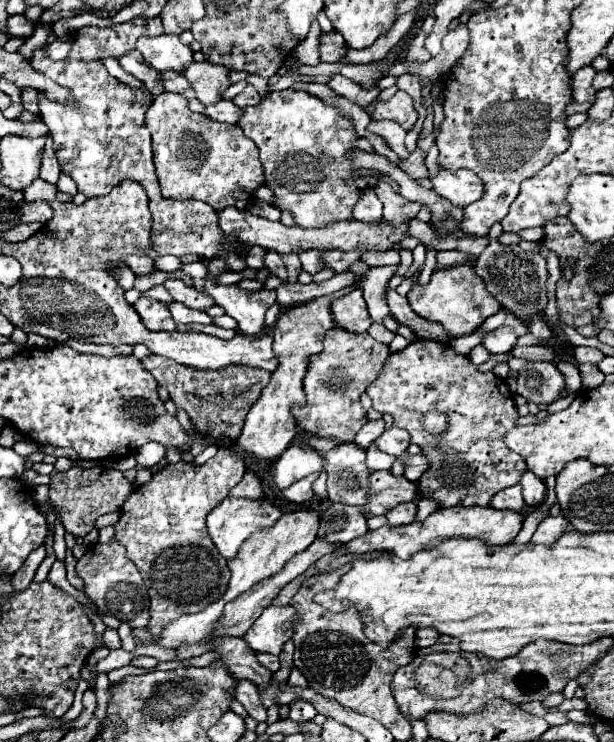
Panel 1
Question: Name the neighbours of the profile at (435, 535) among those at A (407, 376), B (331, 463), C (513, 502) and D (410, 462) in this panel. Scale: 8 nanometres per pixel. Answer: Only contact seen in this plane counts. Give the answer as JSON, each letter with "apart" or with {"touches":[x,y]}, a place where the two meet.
{"A":{"touches":[465,506]},"B":"apart","C":{"touches":[507,509]},"D":"apart"}

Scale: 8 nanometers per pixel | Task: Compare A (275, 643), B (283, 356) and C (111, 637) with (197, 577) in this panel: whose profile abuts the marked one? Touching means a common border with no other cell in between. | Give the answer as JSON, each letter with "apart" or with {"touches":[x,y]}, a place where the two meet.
{"A":"apart","B":{"touches":[236,450]},"C":"apart"}

